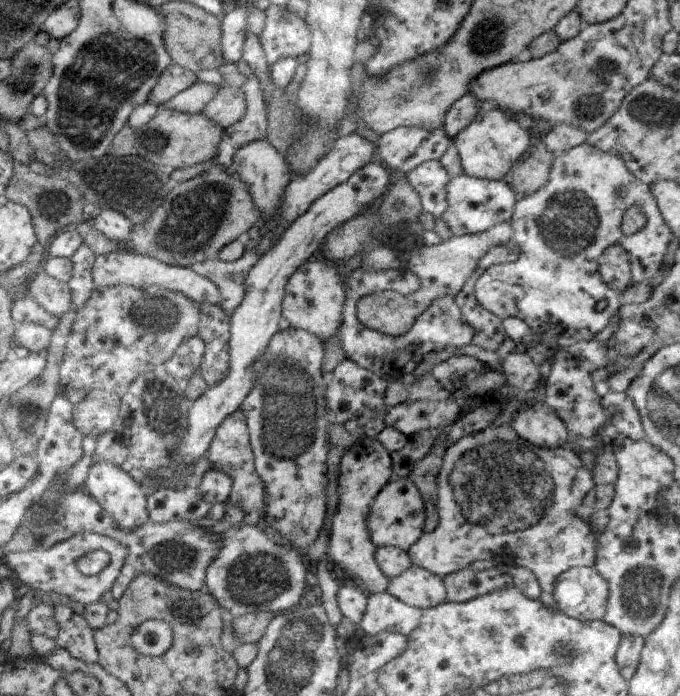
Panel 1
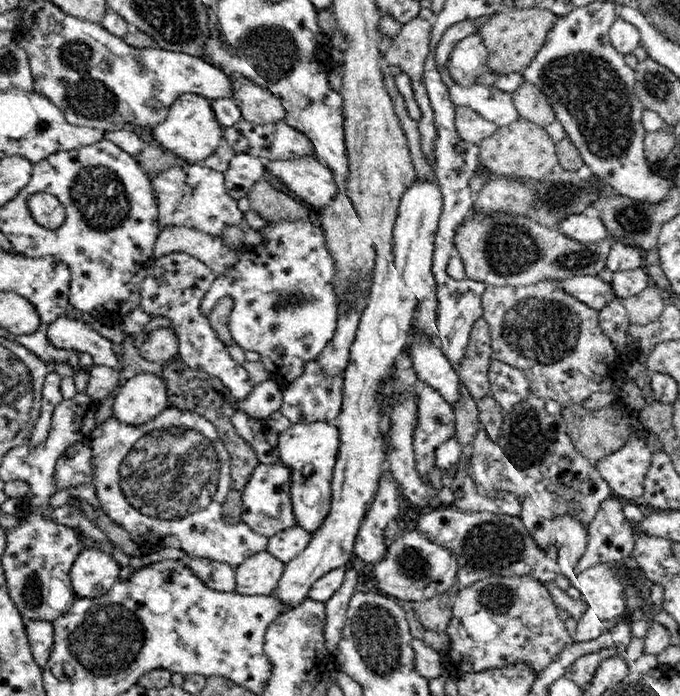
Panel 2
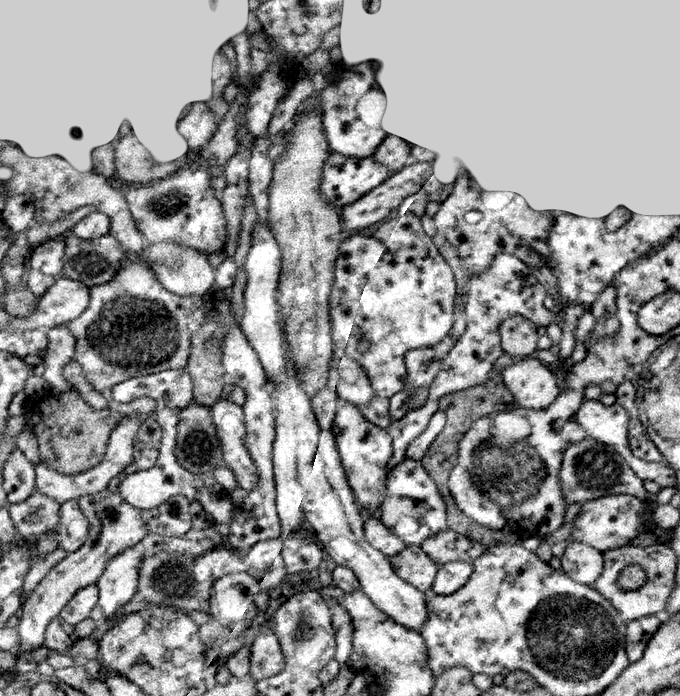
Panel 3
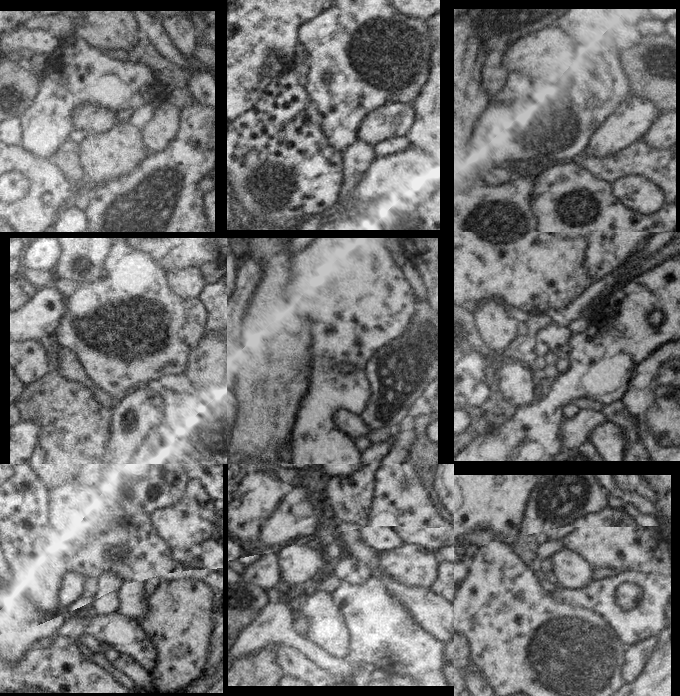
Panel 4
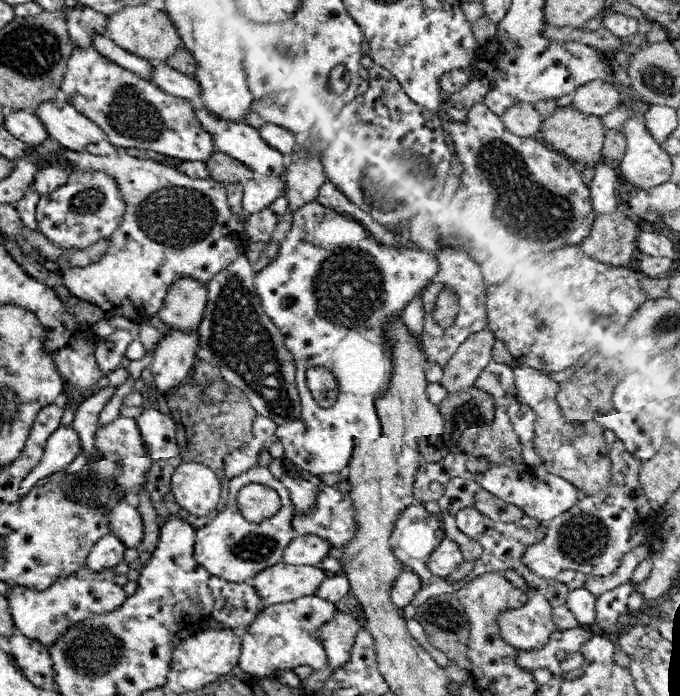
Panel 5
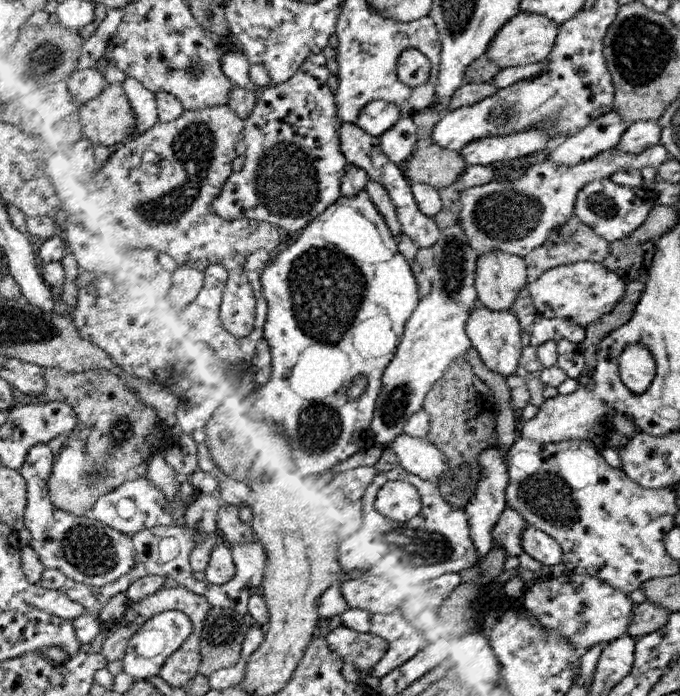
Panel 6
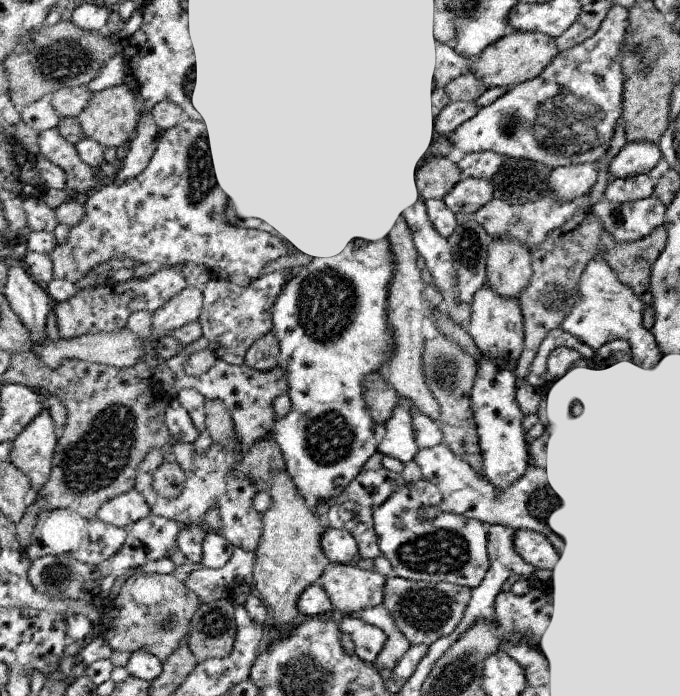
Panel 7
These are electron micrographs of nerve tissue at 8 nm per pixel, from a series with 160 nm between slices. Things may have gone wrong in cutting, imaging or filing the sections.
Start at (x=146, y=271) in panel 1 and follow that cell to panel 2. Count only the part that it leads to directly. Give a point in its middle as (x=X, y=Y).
(x=591, y=291)

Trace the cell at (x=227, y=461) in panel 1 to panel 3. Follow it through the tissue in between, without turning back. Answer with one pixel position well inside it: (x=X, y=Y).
(x=228, y=417)

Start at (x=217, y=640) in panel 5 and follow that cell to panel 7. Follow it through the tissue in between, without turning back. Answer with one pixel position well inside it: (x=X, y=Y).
(x=504, y=681)

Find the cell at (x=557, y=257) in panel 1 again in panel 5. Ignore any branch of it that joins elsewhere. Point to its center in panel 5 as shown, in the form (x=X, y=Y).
(x=87, y=207)

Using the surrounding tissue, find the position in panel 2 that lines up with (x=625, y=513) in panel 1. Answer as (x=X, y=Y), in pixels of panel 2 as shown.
(x=45, y=499)

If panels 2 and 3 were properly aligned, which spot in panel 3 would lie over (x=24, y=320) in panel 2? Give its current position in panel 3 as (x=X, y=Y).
(x=655, y=317)

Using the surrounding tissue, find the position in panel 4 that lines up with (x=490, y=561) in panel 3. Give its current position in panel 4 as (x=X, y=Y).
(x=489, y=580)

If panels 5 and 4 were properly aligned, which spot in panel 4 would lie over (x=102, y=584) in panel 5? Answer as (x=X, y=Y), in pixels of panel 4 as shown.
(x=565, y=589)

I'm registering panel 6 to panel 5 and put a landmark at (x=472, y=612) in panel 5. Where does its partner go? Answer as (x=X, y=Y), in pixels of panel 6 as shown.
(x=194, y=624)

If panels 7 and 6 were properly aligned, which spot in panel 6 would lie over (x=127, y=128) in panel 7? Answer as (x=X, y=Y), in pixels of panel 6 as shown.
(x=120, y=119)

